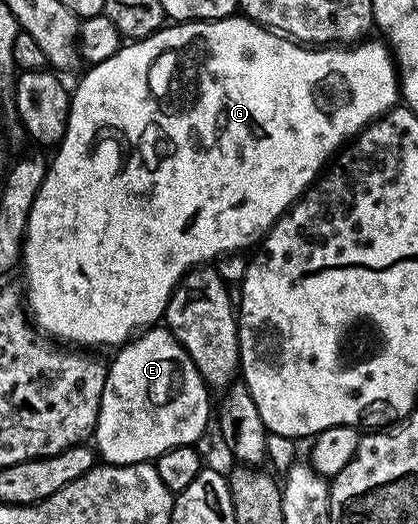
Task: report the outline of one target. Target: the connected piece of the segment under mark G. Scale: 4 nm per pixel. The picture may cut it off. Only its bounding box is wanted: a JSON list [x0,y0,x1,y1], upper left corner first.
[20,17,399,349]

